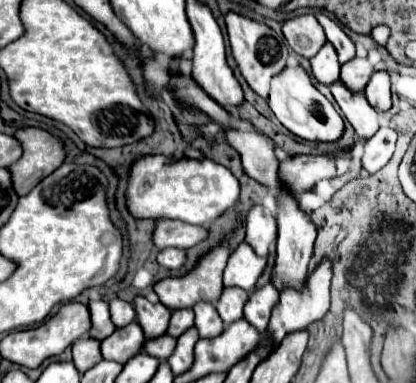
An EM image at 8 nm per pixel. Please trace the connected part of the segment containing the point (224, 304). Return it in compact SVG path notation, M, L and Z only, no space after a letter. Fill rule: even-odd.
M224 288L222 298L216 302L216 310L224 324L232 324L242 318L242 308L248 300L248 294L242 288Z

